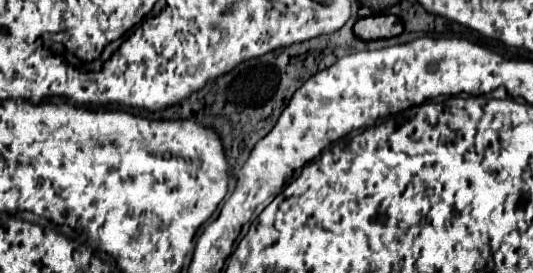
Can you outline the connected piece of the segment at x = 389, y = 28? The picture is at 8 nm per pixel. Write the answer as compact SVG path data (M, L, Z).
M370 16L362 18L354 24L354 34L360 40L380 40L380 38L392 38L402 32L402 24L396 16Z

